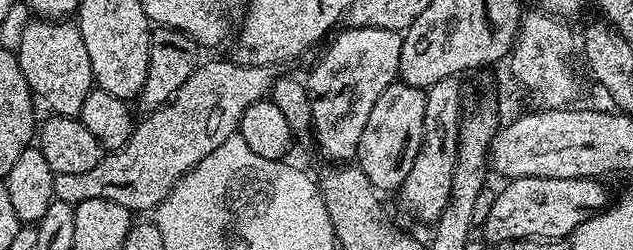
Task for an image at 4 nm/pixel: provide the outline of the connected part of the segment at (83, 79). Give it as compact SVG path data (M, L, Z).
M45 17L31 18L31 23L18 39L16 54L20 69L28 81L30 90L39 100L51 107L54 115L77 117L84 105L84 97L95 86L92 61L88 61L88 49L84 37L74 21L55 21Z

